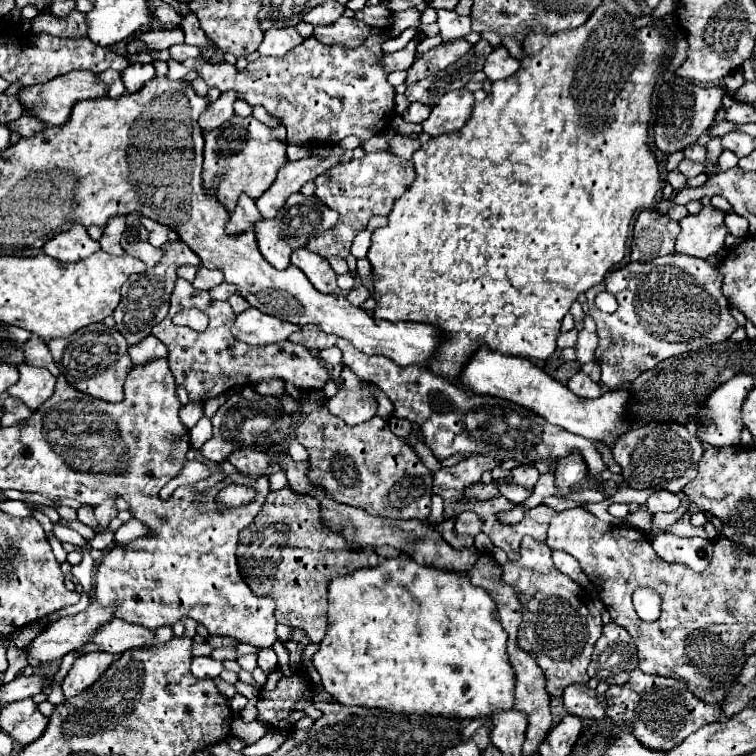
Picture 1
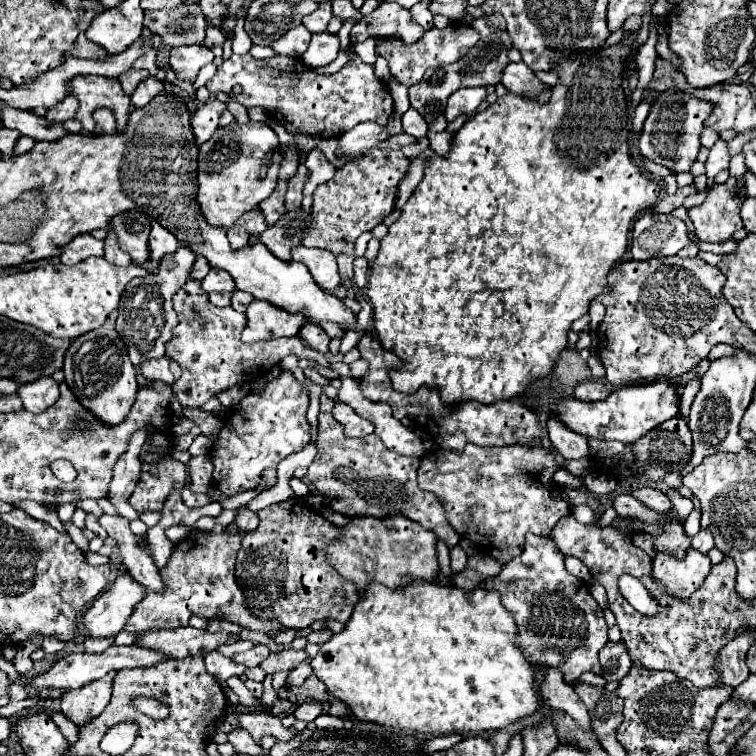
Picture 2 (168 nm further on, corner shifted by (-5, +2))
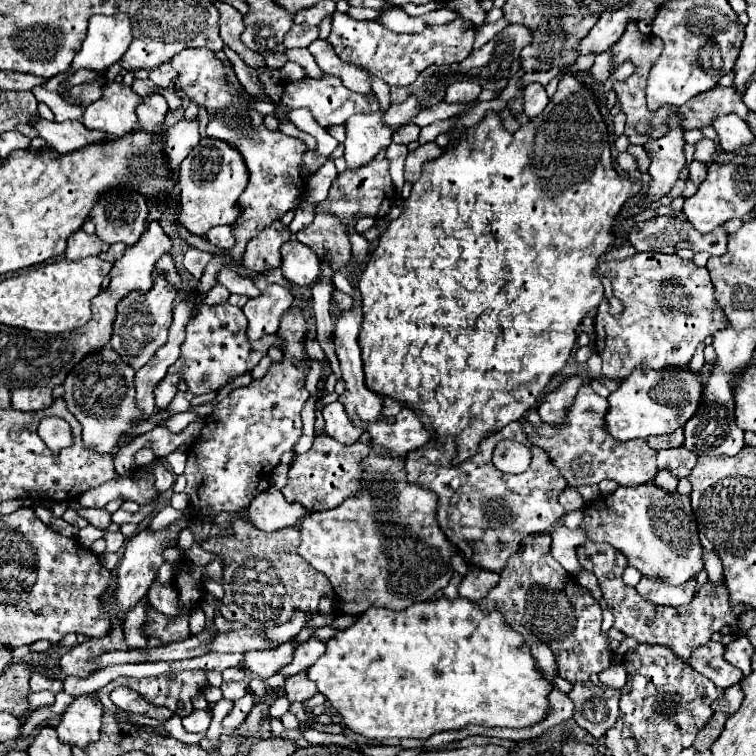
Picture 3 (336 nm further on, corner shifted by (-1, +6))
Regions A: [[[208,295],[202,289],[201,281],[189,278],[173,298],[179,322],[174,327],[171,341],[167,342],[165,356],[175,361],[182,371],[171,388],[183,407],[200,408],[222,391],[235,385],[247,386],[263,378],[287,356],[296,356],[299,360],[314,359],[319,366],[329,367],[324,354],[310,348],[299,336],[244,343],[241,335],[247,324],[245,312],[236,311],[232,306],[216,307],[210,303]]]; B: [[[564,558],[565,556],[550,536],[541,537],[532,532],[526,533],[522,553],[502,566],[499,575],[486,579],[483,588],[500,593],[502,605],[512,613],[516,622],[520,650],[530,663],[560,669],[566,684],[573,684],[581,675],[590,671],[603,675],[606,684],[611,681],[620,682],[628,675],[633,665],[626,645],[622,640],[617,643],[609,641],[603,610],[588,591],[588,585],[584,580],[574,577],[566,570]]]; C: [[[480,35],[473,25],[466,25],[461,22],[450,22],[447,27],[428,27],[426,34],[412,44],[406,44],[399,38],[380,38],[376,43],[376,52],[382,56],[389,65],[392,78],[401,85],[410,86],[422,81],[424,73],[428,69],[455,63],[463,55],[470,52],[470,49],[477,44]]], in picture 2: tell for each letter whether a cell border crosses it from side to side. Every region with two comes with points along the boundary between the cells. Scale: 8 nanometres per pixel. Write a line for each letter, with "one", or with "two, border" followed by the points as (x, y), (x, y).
A: one
B: two, border (608, 640), (598, 653), (598, 664), (603, 674)
C: one

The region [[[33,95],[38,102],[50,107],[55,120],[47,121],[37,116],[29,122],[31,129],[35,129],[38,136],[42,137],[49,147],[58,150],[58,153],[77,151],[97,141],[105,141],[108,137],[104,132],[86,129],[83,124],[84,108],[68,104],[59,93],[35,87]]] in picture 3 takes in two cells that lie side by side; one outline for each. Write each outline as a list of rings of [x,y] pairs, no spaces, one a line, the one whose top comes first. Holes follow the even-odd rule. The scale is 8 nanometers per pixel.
[[[35,87],[33,88],[33,95],[36,96],[36,100],[41,103],[45,103],[50,107],[54,114],[55,121],[81,121],[83,122],[84,108],[77,106],[76,104],[68,104],[59,93],[47,92],[47,89]]]
[[[37,116],[29,122],[31,129],[35,129],[49,147],[58,150],[58,153],[70,153],[94,144],[105,141],[108,136],[104,132],[86,129],[81,121],[47,121]]]

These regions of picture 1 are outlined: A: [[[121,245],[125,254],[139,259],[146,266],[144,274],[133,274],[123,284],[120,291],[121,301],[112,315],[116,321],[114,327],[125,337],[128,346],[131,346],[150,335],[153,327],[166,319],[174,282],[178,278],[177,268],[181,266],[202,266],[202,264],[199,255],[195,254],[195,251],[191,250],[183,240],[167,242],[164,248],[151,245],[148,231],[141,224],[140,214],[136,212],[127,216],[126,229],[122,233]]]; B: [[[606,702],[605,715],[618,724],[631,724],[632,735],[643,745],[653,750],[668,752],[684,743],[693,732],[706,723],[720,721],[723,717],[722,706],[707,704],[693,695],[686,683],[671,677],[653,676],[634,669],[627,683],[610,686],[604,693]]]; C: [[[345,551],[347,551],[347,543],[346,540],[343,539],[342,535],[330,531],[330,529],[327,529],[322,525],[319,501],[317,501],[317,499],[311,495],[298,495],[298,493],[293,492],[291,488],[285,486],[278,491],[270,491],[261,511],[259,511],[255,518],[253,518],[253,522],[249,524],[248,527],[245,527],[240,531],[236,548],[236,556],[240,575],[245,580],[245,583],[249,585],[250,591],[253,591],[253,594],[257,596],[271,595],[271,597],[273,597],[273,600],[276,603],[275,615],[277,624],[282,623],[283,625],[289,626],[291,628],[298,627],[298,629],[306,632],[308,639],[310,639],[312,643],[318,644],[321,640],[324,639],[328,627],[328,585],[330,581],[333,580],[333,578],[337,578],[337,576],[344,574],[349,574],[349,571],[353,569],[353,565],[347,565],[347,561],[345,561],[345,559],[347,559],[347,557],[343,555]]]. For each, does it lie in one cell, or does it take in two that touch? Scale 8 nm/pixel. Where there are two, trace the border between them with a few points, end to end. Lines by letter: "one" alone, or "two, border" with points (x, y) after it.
A: two, border (164, 248), (164, 253), (158, 261), (152, 267), (146, 268)
B: one
C: one

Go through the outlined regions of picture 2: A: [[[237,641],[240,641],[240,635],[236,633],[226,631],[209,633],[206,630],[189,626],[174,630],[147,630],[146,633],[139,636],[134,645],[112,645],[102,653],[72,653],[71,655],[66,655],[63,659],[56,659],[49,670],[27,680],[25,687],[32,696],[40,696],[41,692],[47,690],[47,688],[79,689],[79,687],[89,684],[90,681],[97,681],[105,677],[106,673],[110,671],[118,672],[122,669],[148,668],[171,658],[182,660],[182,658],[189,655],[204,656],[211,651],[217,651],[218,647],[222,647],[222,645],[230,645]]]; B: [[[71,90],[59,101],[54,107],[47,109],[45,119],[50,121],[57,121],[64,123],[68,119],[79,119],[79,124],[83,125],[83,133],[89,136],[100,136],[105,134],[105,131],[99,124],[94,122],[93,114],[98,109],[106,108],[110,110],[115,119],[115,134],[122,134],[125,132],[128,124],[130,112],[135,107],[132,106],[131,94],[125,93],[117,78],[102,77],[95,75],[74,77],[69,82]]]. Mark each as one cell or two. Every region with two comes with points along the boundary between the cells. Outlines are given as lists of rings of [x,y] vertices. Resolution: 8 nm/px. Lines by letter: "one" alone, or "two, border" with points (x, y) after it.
A: two, border (134, 644), (164, 652), (170, 658)
B: two, border (69, 94), (73, 94), (78, 100), (78, 108), (74, 114), (75, 117)

